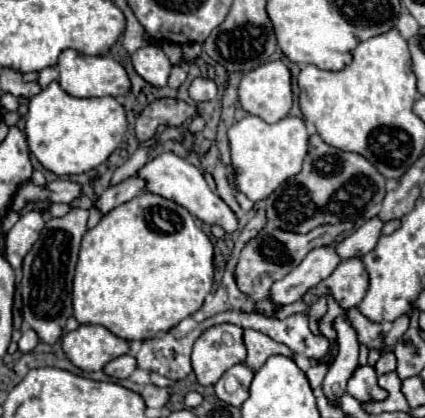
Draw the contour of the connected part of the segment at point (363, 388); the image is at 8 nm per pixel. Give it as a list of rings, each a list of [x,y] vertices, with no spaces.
[[[369,364],[355,368],[353,376],[347,382],[347,394],[357,398],[359,402],[365,402],[369,398],[373,398],[373,400],[385,398],[385,390],[381,390],[377,386],[377,374],[375,374],[373,366],[369,366]]]

